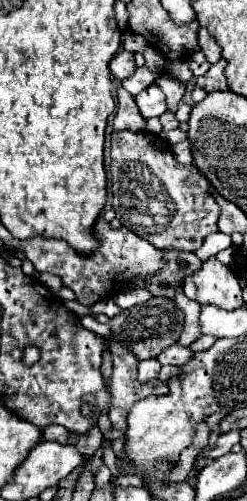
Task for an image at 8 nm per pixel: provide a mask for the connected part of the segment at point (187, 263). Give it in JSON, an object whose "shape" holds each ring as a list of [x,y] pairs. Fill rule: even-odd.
{"shape":[[[165,250],[163,254],[167,258],[167,264],[163,266],[161,272],[149,278],[149,282],[145,282],[143,288],[147,288],[155,296],[175,298],[175,292],[181,286],[183,278],[193,274],[193,270],[199,270],[203,262],[195,254],[187,254],[187,252]]]}

